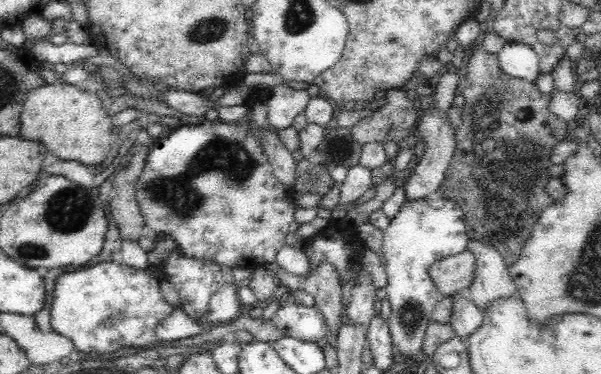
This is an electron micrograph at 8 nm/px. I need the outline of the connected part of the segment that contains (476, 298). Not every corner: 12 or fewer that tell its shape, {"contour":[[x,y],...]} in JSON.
{"contour":[[471,240],[474,281],[466,294],[480,310],[518,295],[502,254]]}

